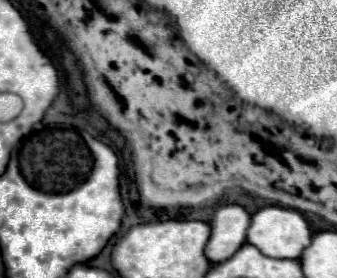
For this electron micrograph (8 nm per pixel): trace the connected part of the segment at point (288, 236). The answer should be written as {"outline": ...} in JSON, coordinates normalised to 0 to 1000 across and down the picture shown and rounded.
{"outline":[[[831,741],[772,748],[736,813],[736,878],[807,928],[878,935],[920,878],[920,820],[884,755]]]}

